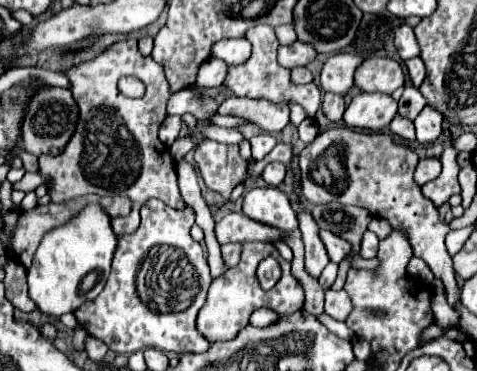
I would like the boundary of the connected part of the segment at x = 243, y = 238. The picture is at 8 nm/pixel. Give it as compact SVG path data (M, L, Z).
M228 214L220 222L216 222L216 238L220 244L228 242L274 242L280 240L282 232L276 228L270 228L266 224L260 224L256 220L248 220L244 214Z

